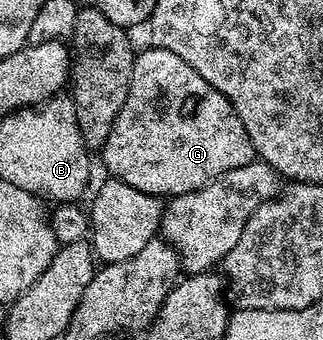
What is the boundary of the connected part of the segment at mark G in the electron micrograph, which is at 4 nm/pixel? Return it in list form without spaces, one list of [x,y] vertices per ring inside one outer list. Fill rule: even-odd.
[[[156,46],[148,47],[142,52],[140,49],[134,55],[127,102],[123,102],[123,110],[119,110],[119,118],[115,118],[115,126],[111,130],[107,142],[99,150],[99,156],[105,163],[106,170],[109,171],[108,175],[114,180],[127,182],[127,186],[135,186],[135,190],[143,190],[162,198],[172,198],[187,194],[189,191],[199,191],[201,187],[207,186],[212,180],[227,174],[228,171],[235,170],[236,167],[247,166],[253,162],[255,153],[251,146],[251,138],[247,138],[247,130],[243,130],[243,122],[239,118],[239,114],[235,114],[229,99],[223,94],[219,94],[219,90],[215,90],[215,86],[211,86],[211,82],[207,82],[207,78],[200,76],[190,64],[183,62],[183,58],[179,58],[179,54],[171,54],[171,50],[163,50]]]

